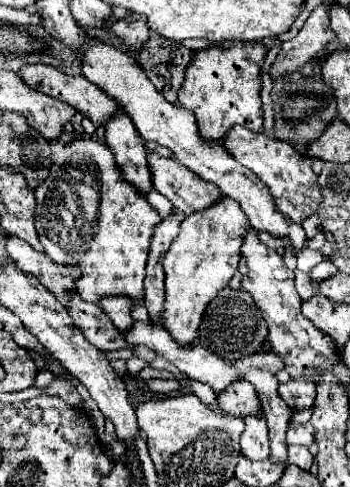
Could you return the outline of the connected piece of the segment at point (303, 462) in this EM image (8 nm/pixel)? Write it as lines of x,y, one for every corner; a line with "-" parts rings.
290,445
288,447
288,463
290,465
300,467
302,471
310,471
312,461
314,461
314,457
310,455
310,451
306,447
302,447
302,445

